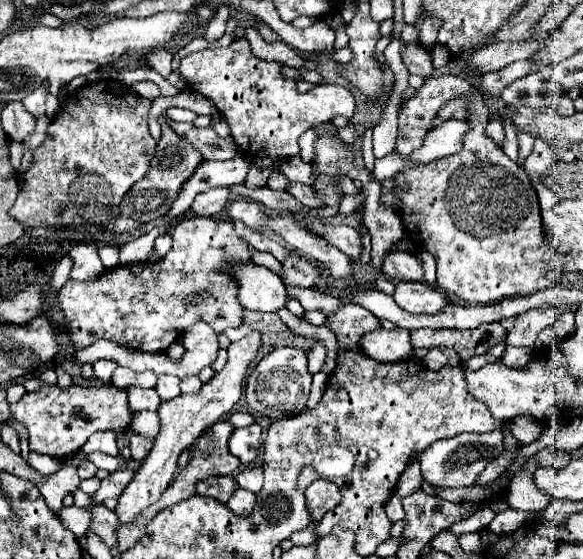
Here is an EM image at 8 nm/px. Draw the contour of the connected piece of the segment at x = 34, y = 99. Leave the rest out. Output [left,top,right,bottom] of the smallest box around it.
[23,81,49,115]

